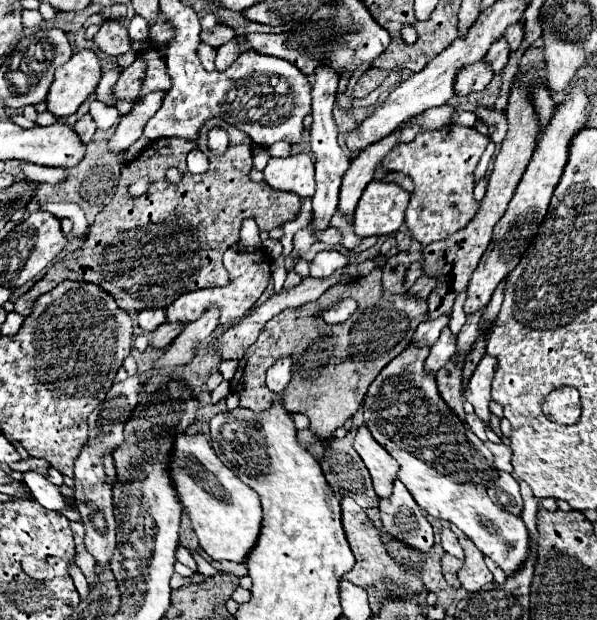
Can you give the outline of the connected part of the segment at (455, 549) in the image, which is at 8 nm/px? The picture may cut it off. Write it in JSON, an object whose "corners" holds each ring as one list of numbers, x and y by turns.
{"corners":[[448,528,448,530,444,530,442,534,440,534,440,540,442,540,442,546,444,546,444,550,448,552,448,554,452,554,452,556,456,556,456,558,464,558,464,552,462,552,462,548,460,548,460,544,458,544,458,538,456,538,456,534]]}

